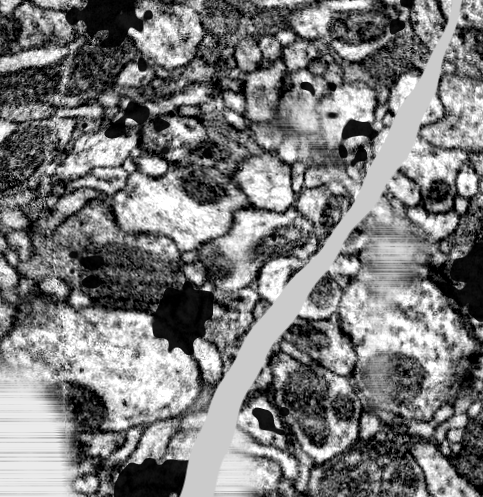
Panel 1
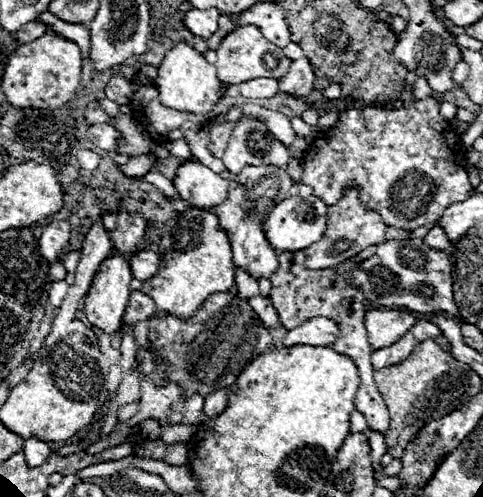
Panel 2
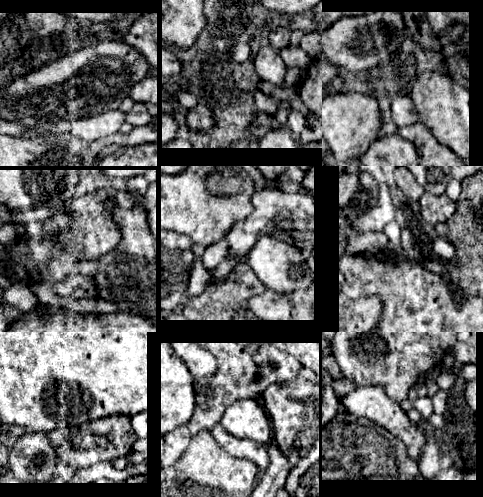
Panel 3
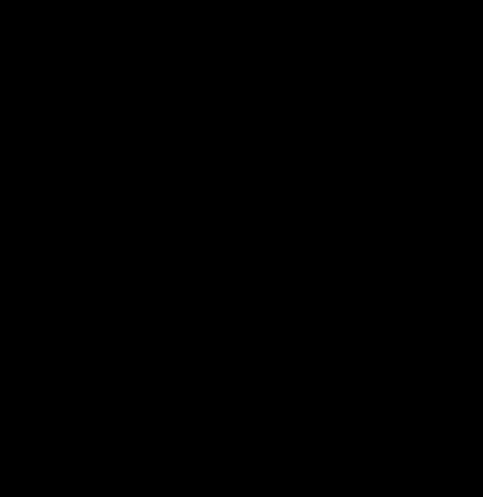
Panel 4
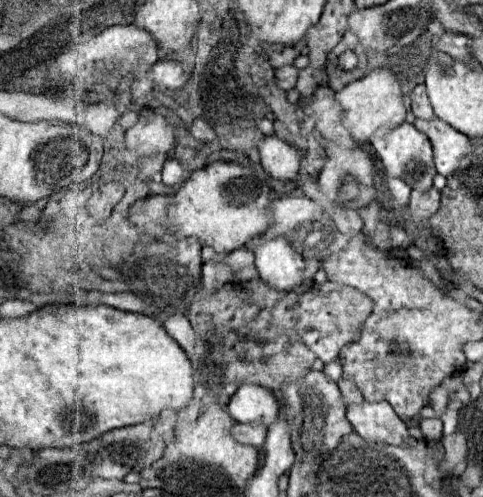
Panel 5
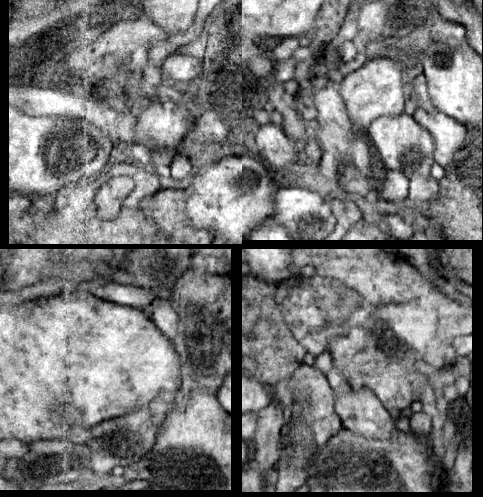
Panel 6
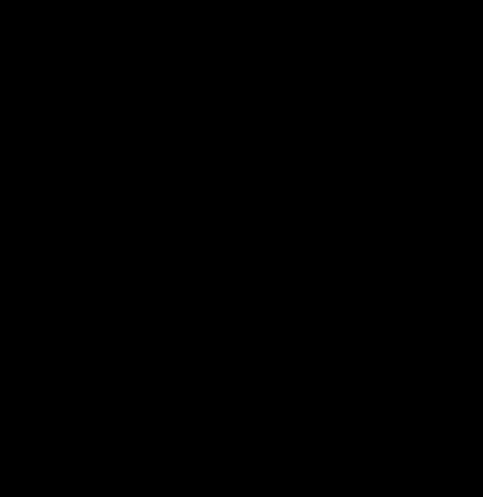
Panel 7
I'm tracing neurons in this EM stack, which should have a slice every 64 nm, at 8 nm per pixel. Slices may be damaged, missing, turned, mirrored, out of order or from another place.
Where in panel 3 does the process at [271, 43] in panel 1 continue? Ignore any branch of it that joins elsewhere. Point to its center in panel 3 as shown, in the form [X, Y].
[279, 37]

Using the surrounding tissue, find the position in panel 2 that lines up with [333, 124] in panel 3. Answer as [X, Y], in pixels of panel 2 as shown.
[178, 87]

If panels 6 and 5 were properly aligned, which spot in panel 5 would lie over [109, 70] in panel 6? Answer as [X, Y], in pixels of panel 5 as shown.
[100, 75]

